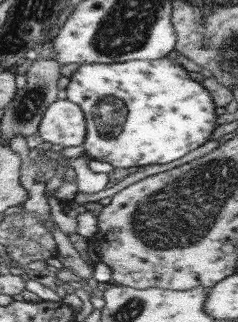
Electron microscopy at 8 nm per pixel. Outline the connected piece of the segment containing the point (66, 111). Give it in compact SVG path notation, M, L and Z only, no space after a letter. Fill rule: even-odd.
M57 99L43 114L38 133L44 147L52 144L81 146L86 137L86 120L79 105Z

